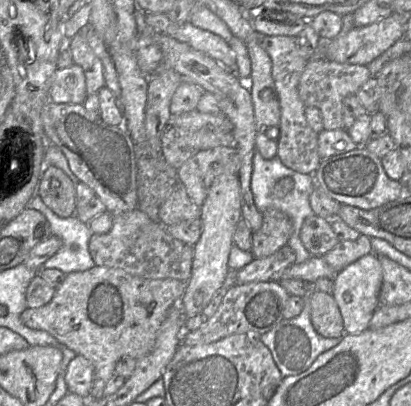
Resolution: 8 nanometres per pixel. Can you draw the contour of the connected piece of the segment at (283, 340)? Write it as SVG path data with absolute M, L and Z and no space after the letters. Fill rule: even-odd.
M310 284L309 293L303 297L303 310L297 317L292 319L282 319L280 323L269 332L260 336L260 340L271 351L274 362L284 378L298 375L306 371L320 354L337 346L343 338L343 336L337 338L325 338L316 332L310 317L310 298L312 292L314 292L314 290Z

